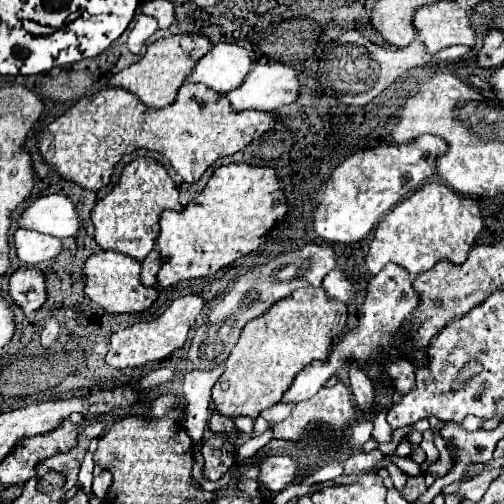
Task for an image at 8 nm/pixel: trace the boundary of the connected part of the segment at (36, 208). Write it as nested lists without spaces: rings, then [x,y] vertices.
[[[49,194],[33,200],[33,204],[19,216],[19,226],[55,238],[67,238],[77,234],[79,220],[75,206],[67,196]]]

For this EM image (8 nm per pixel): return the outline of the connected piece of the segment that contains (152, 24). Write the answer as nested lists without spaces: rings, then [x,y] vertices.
[[[141,14],[129,34],[129,40],[127,40],[127,48],[133,52],[133,54],[139,54],[141,52],[141,46],[145,44],[145,40],[157,30],[157,20],[153,16],[145,16]]]

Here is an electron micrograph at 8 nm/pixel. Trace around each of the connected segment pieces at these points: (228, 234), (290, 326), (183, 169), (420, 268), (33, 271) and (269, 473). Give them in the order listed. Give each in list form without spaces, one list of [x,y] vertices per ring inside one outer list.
[[[227,164],[223,170],[215,170],[205,190],[191,204],[181,212],[165,210],[161,214],[161,232],[157,238],[161,270],[157,272],[157,284],[165,288],[189,278],[213,276],[219,268],[257,250],[265,232],[273,228],[285,212],[285,198],[273,168]]]
[[[299,288],[291,296],[275,302],[265,314],[249,320],[241,330],[241,336],[227,358],[225,372],[221,374],[219,382],[213,386],[213,408],[231,418],[235,416],[257,418],[261,410],[275,406],[281,400],[287,386],[307,364],[331,356],[333,342],[343,332],[345,324],[347,324],[347,306],[329,298],[323,288],[311,288],[307,296],[303,296],[303,288]]]
[[[185,82],[179,88],[179,96],[175,102],[167,108],[147,108],[141,104],[131,92],[121,90],[121,88],[105,88],[99,90],[97,94],[83,96],[77,104],[73,104],[65,114],[55,118],[37,138],[37,148],[43,156],[43,160],[55,168],[55,172],[67,180],[73,182],[85,190],[101,190],[103,186],[109,184],[111,172],[115,162],[123,156],[129,154],[137,148],[147,148],[161,152],[169,158],[171,166],[179,176],[183,176],[185,182],[197,182],[201,174],[221,156],[229,156],[239,152],[245,144],[249,144],[253,138],[259,138],[263,132],[273,128],[275,120],[269,112],[257,112],[257,110],[245,110],[241,114],[233,114],[229,110],[229,102],[213,90],[207,90],[207,86],[197,86]]]
[[[439,182],[425,184],[421,190],[413,192],[409,198],[389,210],[389,214],[385,214],[385,218],[377,226],[375,240],[371,242],[365,258],[369,274],[379,274],[379,270],[387,262],[397,262],[413,276],[433,268],[443,258],[461,264],[465,262],[481,228],[483,216],[473,198],[459,196]]]
[[[19,268],[9,276],[9,296],[17,308],[25,314],[31,314],[43,306],[47,292],[43,282],[43,272],[37,268]]]
[[[265,454],[259,460],[259,468],[261,468],[259,482],[273,492],[279,492],[285,486],[293,484],[299,476],[297,462],[287,454]]]

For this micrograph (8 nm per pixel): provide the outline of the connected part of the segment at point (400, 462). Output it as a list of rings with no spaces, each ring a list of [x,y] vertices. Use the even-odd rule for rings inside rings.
[[[394,453],[392,455],[393,462],[397,465],[403,472],[409,476],[422,475],[420,470],[420,465],[415,463],[413,460],[407,457],[397,457]]]

